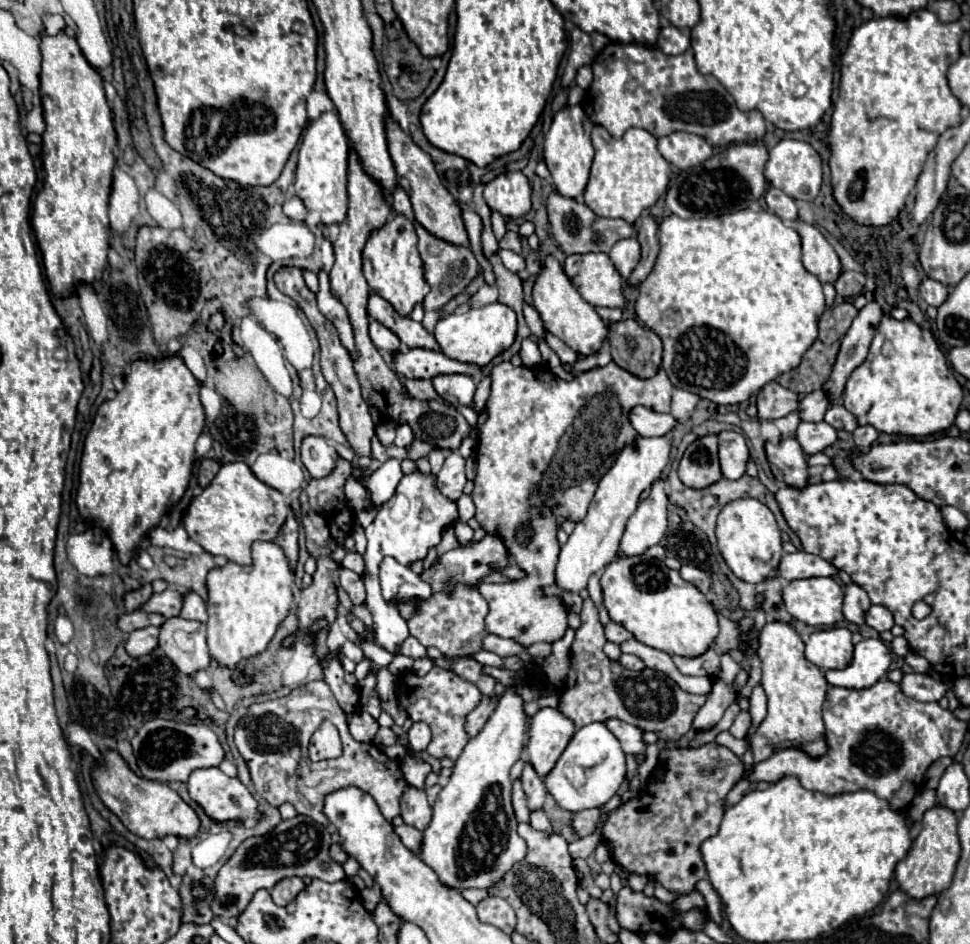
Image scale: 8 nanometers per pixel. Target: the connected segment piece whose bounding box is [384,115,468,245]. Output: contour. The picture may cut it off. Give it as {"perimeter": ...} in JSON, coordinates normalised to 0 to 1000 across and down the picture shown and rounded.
{"perimeter":[[[398,122],[396,135],[398,135],[400,160],[406,171],[410,194],[414,196],[414,200],[419,200],[419,207],[423,209],[429,234],[437,243],[441,243],[445,249],[449,249],[458,255],[464,255],[470,260],[482,260],[482,249],[480,249],[480,243],[476,236],[476,224],[472,219],[472,213],[454,194],[454,188],[447,179],[447,171],[443,171],[443,164],[439,160],[431,158],[431,154],[427,154],[425,145],[412,137],[412,132],[408,130],[408,126],[404,126],[404,122]]]}

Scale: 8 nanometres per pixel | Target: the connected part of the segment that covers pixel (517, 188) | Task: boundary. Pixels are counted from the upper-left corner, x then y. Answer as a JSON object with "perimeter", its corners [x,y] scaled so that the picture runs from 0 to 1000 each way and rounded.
{"perimeter":[[[538,181],[518,183],[499,198],[499,213],[503,219],[526,232],[540,230],[546,224],[546,207],[548,200]]]}

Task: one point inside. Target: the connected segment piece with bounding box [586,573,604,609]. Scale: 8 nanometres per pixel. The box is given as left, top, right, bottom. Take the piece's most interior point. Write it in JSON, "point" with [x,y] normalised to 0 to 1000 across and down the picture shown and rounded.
{"point":[612,624]}

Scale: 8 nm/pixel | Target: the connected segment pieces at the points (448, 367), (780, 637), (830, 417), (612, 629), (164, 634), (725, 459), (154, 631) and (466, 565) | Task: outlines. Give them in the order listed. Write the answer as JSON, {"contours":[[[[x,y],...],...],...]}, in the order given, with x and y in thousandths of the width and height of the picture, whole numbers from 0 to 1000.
{"contours":[[[[414,370],[410,376],[406,376],[406,387],[412,397],[419,401],[445,401],[454,395],[489,395],[493,393],[491,387],[474,385],[464,378],[460,378],[454,372],[443,370]]],[[[806,658],[790,660],[784,666],[784,685],[781,696],[786,700],[786,728],[792,738],[792,757],[779,772],[773,783],[777,808],[792,804],[798,796],[806,791],[825,791],[836,802],[845,802],[852,798],[849,764],[847,764],[847,745],[852,740],[854,721],[849,713],[831,700],[829,681],[825,673]]],[[[868,429],[856,431],[856,433],[852,435],[849,446],[852,446],[854,450],[858,450],[862,457],[868,454],[868,457],[876,457],[876,459],[878,459],[878,457],[885,452],[885,446],[880,446],[880,440],[874,438]]],[[[629,658],[627,662],[625,662],[625,677],[627,679],[631,679],[631,681],[643,681],[643,679],[647,679],[647,677],[652,677],[654,673],[649,671],[649,668],[645,668],[641,662],[637,662],[637,660],[633,660],[633,658]]],[[[188,654],[171,656],[165,664],[165,688],[196,719],[216,704],[212,662],[204,658],[192,658]]],[[[744,457],[740,461],[740,469],[742,469],[742,495],[744,495],[744,503],[753,510],[763,507],[769,501],[769,493],[773,486],[771,480],[771,471],[767,467],[767,463],[759,457]]],[[[163,664],[140,666],[130,679],[130,690],[136,696],[148,696],[163,685]]],[[[501,567],[495,575],[489,575],[485,579],[474,579],[458,586],[441,605],[435,607],[435,613],[445,620],[445,626],[464,626],[468,618],[491,620],[495,611],[507,605],[503,596],[524,596],[524,586],[518,577],[518,571],[509,571],[507,567]]]]}

